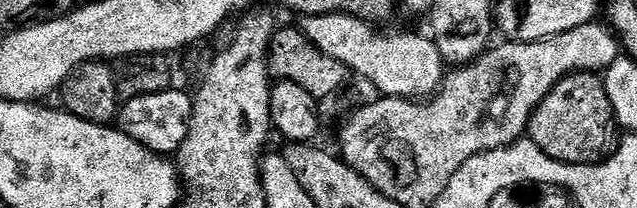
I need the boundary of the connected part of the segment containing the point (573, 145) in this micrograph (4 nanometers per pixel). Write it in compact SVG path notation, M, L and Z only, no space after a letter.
M575 72L565 77L533 111L527 136L543 154L564 164L598 164L607 160L619 143L619 125L604 79L596 72Z

